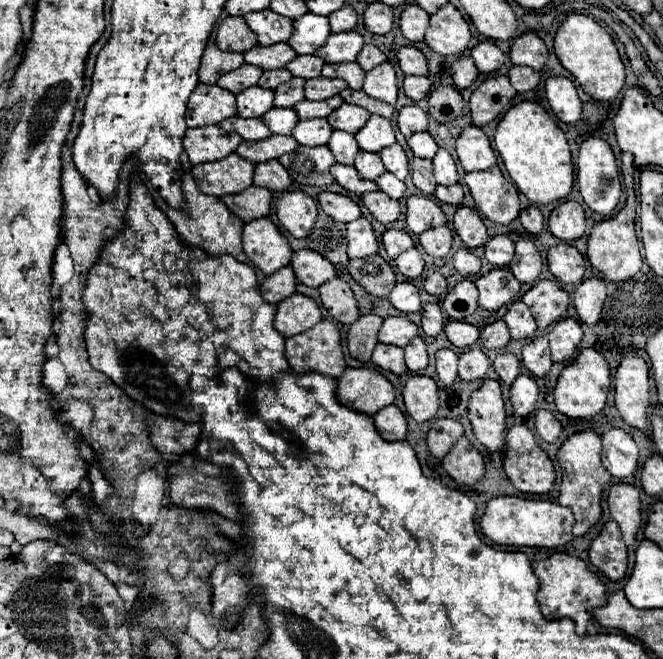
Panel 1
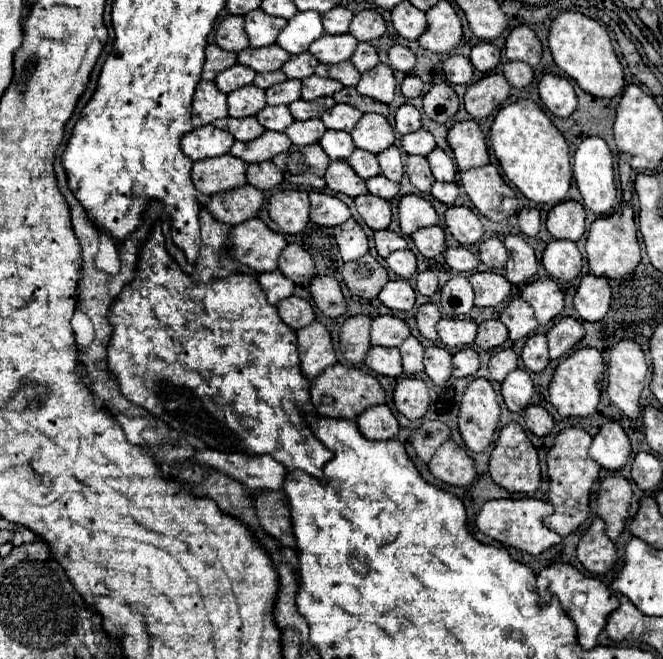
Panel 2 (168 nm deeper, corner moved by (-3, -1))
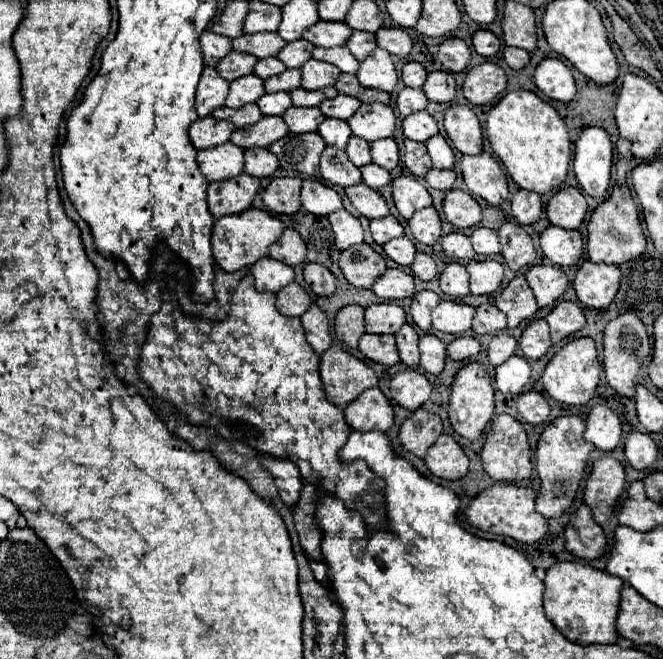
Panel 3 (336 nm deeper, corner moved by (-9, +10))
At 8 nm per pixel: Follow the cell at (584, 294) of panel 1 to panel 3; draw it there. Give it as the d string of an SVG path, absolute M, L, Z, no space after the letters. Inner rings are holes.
M584 261L572 281L572 287L582 305L592 309L606 309L620 285L620 269L608 263Z

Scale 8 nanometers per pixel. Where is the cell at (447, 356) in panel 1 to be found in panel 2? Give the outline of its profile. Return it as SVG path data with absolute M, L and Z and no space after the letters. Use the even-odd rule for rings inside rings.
M438 346L426 348L424 364L426 364L426 374L438 386L446 384L448 378L452 376L452 354L444 348L438 348Z

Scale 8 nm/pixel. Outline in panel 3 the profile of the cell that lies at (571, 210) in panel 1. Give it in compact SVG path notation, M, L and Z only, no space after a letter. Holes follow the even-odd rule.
M562 187L546 205L550 225L562 229L578 229L586 217L586 199L576 187Z

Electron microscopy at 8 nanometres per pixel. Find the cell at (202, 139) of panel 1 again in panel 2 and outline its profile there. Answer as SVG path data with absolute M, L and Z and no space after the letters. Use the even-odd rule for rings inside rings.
M200 126L182 136L182 152L194 162L228 154L232 144L234 136L214 126Z

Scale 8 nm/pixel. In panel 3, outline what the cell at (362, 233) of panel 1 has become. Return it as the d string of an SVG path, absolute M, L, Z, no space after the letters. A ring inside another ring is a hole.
M346 209L330 213L328 221L330 221L330 227L336 237L336 247L340 251L364 241L364 231L362 231L360 221L354 215L350 215Z

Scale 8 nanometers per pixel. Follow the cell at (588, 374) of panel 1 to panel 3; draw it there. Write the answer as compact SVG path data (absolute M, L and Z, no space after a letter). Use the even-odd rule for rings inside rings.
M580 337L568 341L546 365L542 373L544 391L558 403L584 405L594 397L596 385L600 381L600 365L596 359L596 345L590 337Z

